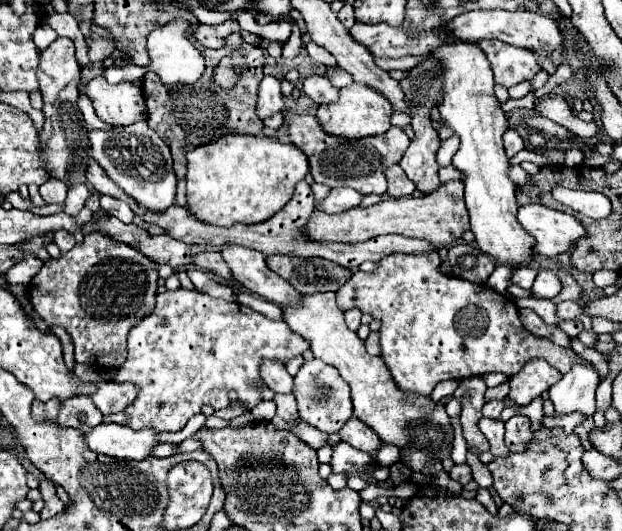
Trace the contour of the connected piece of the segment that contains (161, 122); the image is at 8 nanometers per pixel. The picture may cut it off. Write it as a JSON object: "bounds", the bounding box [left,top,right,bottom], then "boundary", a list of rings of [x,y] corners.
{"bounds":[143,44,265,180],"boundary":[[[243,44],[245,48],[245,74],[237,80],[237,84],[229,90],[217,88],[213,82],[213,68],[207,66],[203,76],[189,86],[167,86],[157,78],[157,74],[147,72],[143,78],[143,96],[147,102],[147,124],[165,140],[165,144],[171,148],[173,160],[175,160],[175,174],[179,180],[185,180],[185,154],[191,148],[203,146],[205,142],[213,142],[213,138],[219,138],[221,134],[261,134],[263,122],[255,114],[255,102],[257,102],[257,86],[263,78],[263,64],[265,64],[265,52],[263,48],[255,48],[249,44]]]}

